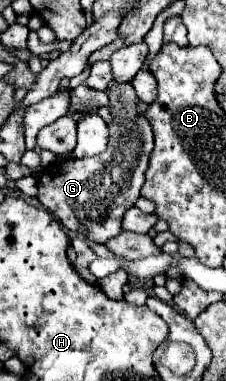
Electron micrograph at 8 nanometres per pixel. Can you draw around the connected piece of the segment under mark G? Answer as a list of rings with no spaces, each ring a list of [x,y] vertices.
[[[116,83],[108,89],[112,111],[116,113],[110,129],[110,141],[104,153],[88,159],[70,159],[54,163],[38,179],[36,199],[70,231],[86,239],[106,245],[112,237],[122,233],[122,217],[134,207],[144,185],[144,171],[154,149],[152,127],[146,117],[140,117],[136,105],[140,99],[132,83]]]

